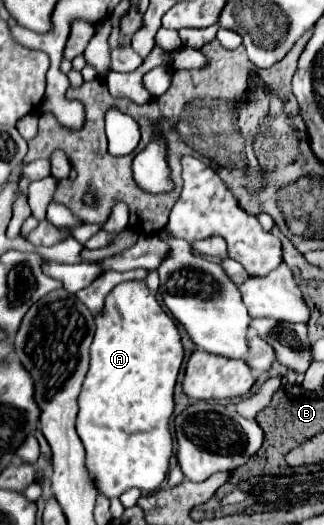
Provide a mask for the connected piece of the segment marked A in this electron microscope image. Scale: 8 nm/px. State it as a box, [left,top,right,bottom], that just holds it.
[76,280,184,500]

